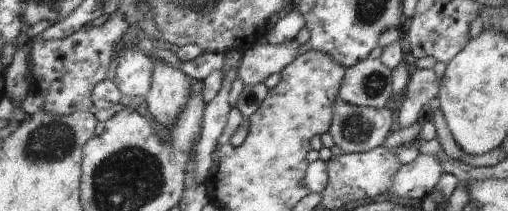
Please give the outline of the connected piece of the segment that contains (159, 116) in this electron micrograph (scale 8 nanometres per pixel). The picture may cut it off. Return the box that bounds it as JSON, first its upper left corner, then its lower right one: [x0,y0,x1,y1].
[146,58,196,128]

